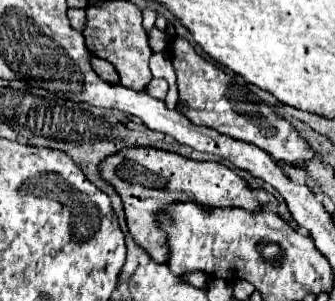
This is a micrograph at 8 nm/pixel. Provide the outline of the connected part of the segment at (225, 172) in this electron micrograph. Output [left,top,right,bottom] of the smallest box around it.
[100,148,262,264]

